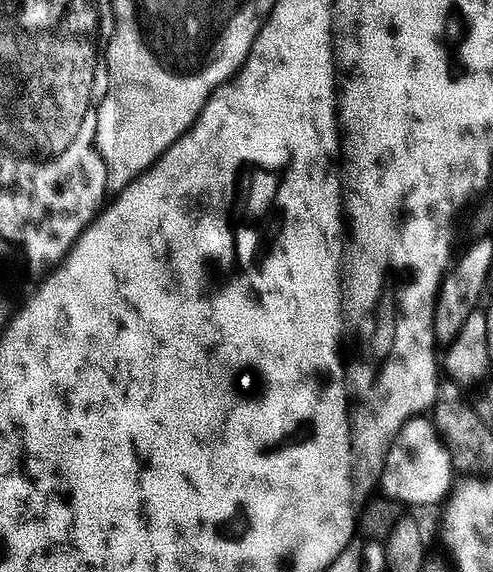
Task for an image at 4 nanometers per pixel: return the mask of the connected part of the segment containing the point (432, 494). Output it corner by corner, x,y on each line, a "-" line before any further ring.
426,415
415,416
405,422
405,426
401,426
397,438
389,446
378,487
382,495
397,500
404,506
435,503
438,505
453,487
451,474
453,475
453,467
449,450
443,444
433,420

